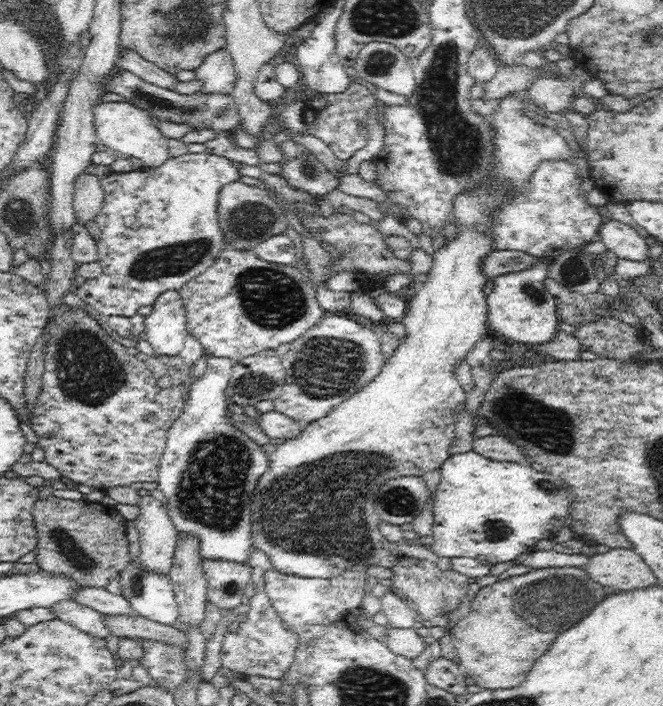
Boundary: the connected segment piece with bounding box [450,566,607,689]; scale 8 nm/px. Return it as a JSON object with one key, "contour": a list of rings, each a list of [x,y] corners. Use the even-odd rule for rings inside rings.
{"contour":[[[575,566],[532,569],[526,574],[484,586],[472,600],[470,614],[450,630],[459,667],[482,689],[516,688],[522,680],[526,680],[528,670],[546,652],[546,648],[554,644],[554,638],[588,616],[606,596],[604,586],[590,578],[583,567]]]}

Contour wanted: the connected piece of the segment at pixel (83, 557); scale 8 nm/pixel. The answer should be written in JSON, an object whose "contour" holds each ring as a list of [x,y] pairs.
{"contour":[[[56,496],[37,500],[34,506],[34,528],[38,536],[35,562],[42,571],[76,579],[84,587],[104,587],[114,575],[126,568],[129,560],[129,541],[126,534],[126,519],[115,507],[85,500],[63,500]]]}

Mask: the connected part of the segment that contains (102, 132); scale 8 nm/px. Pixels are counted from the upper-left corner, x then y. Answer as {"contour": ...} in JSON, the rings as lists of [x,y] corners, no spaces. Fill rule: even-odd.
{"contour":[[[126,101],[99,102],[94,108],[94,128],[98,141],[120,156],[140,158],[145,167],[162,166],[170,158],[168,140],[145,110]]]}

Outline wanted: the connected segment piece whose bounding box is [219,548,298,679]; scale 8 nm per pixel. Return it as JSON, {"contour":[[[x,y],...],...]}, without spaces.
{"contour":[[[253,548],[248,560],[251,566],[251,582],[256,592],[250,597],[250,610],[241,619],[237,630],[227,631],[221,645],[221,664],[224,668],[238,672],[242,677],[252,675],[282,679],[293,663],[298,648],[298,635],[290,629],[275,612],[270,597],[266,595],[264,573],[272,571],[270,559],[262,551]]]}

